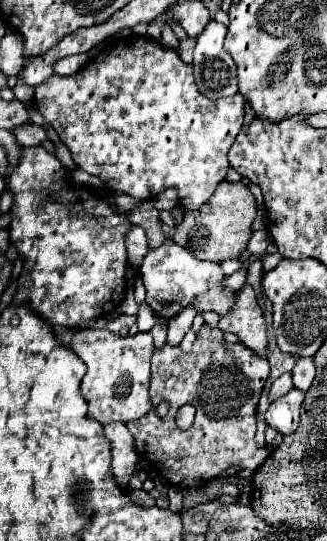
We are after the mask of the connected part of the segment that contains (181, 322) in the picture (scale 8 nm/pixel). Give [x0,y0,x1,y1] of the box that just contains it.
[168,306,196,346]

